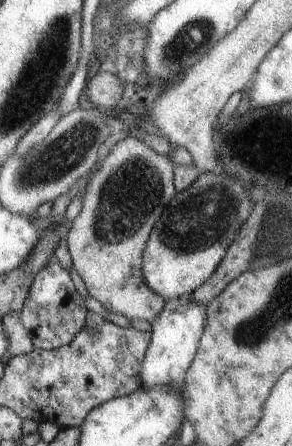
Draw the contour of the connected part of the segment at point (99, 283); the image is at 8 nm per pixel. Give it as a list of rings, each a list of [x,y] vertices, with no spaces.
[[[129,135],[120,140],[114,146],[112,146],[108,155],[104,159],[104,162],[93,173],[92,177],[89,178],[87,188],[83,193],[82,209],[72,221],[70,231],[67,233],[67,246],[73,261],[73,267],[83,279],[89,295],[98,299],[98,301],[102,303],[103,307],[105,307],[107,312],[110,311],[120,313],[120,315],[124,315],[124,317],[126,317],[128,320],[144,319],[144,321],[149,321],[152,323],[160,315],[160,312],[166,303],[166,300],[162,296],[159,296],[155,291],[152,291],[152,289],[150,289],[143,280],[143,253],[148,238],[154,229],[155,221],[158,221],[158,218],[160,215],[162,215],[162,210],[168,205],[168,203],[170,203],[170,201],[172,201],[174,195],[176,195],[177,189],[175,188],[175,175],[173,174],[175,164],[176,162],[171,158],[156,152],[154,149],[150,148],[145,141],[138,139],[138,137]]]

